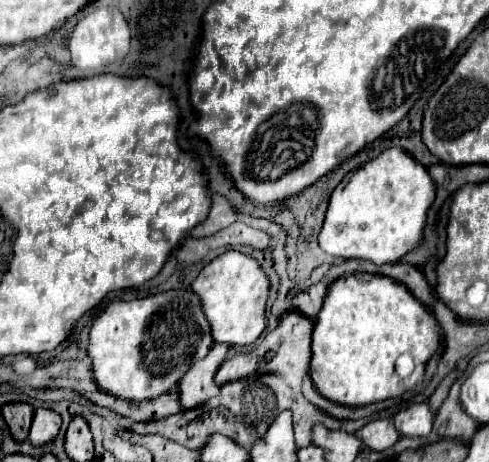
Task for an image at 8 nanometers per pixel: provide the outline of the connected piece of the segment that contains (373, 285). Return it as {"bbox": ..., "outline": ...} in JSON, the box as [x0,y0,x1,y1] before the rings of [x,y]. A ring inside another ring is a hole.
{"bbox":[309,271,441,407],"outline":[[[357,271],[339,277],[329,287],[325,303],[315,319],[309,375],[317,391],[329,401],[363,407],[411,391],[423,381],[427,361],[439,347],[441,325],[405,285],[389,277]],[[403,353],[409,353],[415,363],[409,377],[401,377],[395,371],[395,363]]]}

